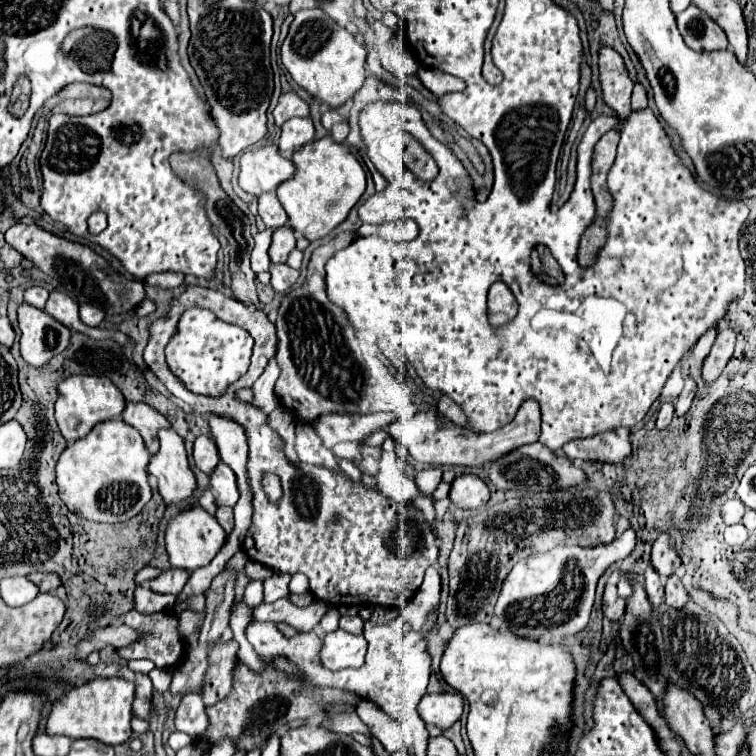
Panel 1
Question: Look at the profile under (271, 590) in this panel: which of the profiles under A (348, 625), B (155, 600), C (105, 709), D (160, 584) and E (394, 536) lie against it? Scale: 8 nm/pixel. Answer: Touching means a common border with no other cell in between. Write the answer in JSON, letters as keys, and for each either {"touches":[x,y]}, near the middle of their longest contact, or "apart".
{"A":"apart","B":"apart","C":"apart","D":"apart","E":{"touches":[283,573]}}

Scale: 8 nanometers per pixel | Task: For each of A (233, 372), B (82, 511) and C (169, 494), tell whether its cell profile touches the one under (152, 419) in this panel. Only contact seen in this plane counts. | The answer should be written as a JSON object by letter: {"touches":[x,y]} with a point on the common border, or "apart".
{"A":"apart","B":{"touches":[137,432]},"C":{"touches":[158,440]}}

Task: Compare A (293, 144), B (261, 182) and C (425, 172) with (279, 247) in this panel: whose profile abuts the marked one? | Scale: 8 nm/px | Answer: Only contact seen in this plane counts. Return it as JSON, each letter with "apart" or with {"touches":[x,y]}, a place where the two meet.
{"A":"apart","B":"apart","C":"apart"}

